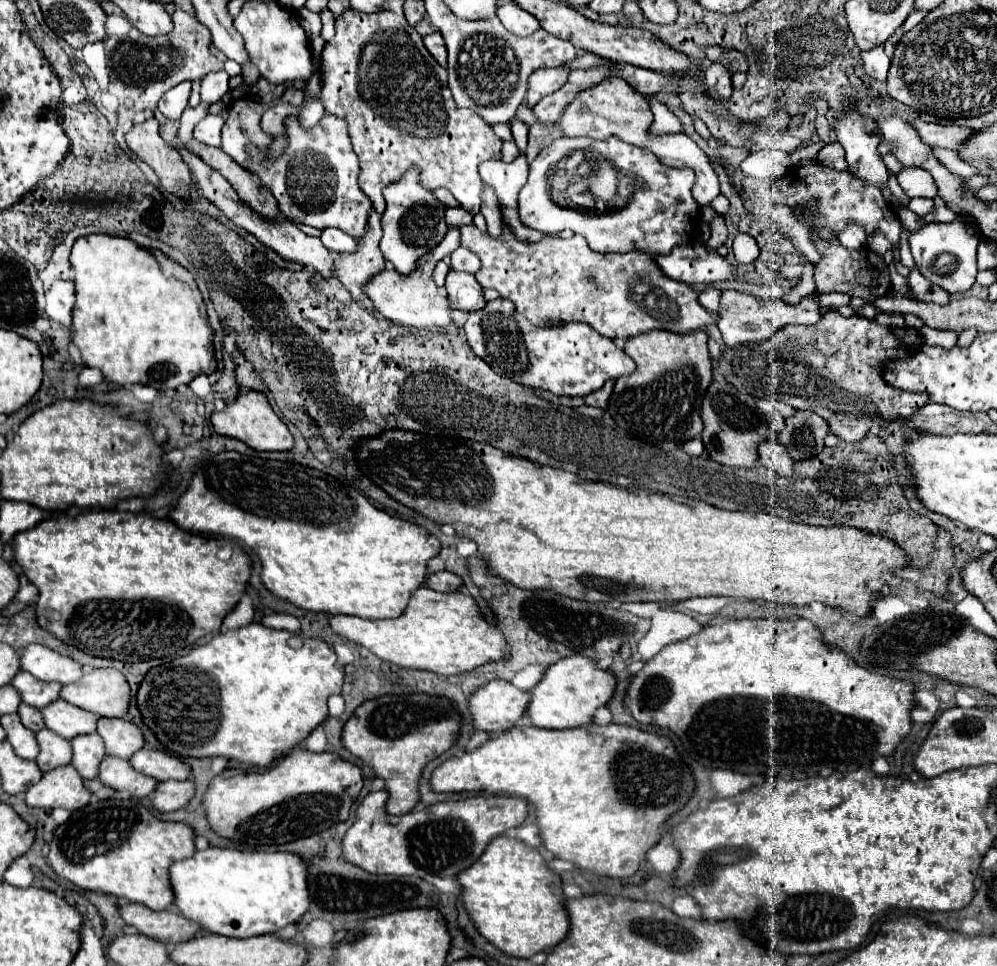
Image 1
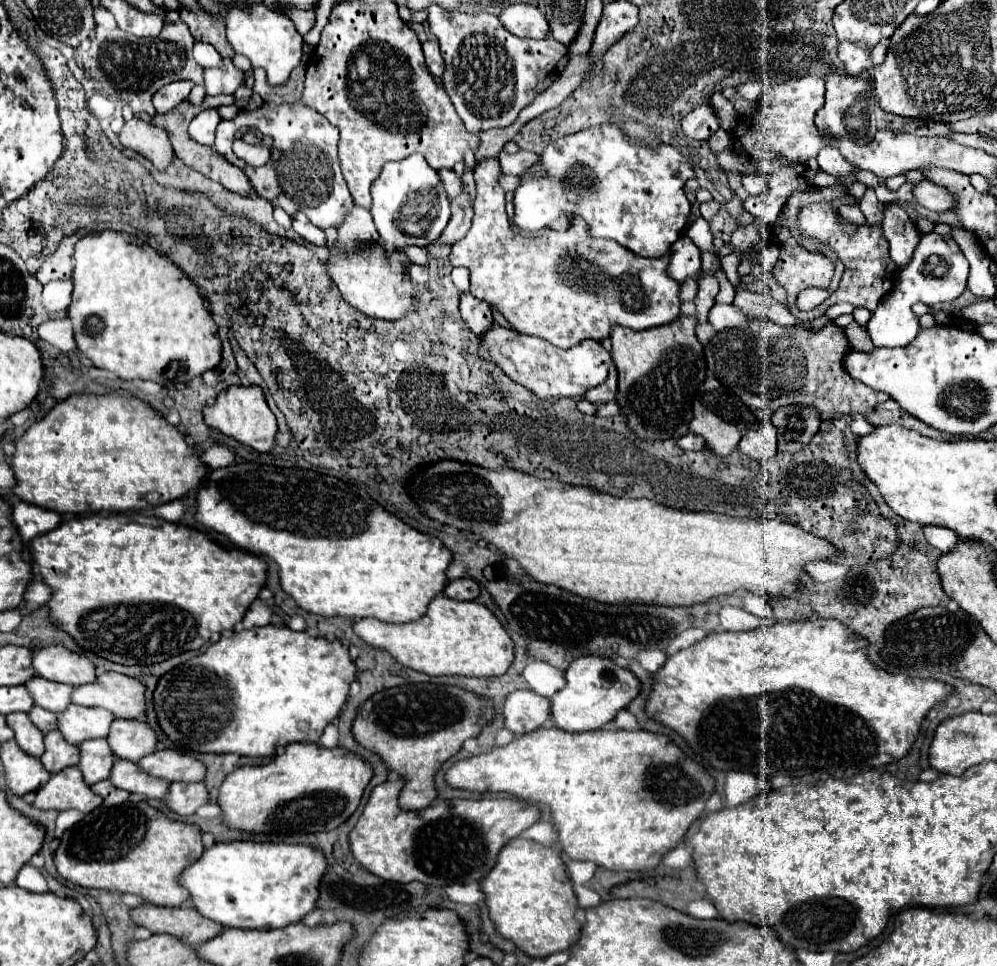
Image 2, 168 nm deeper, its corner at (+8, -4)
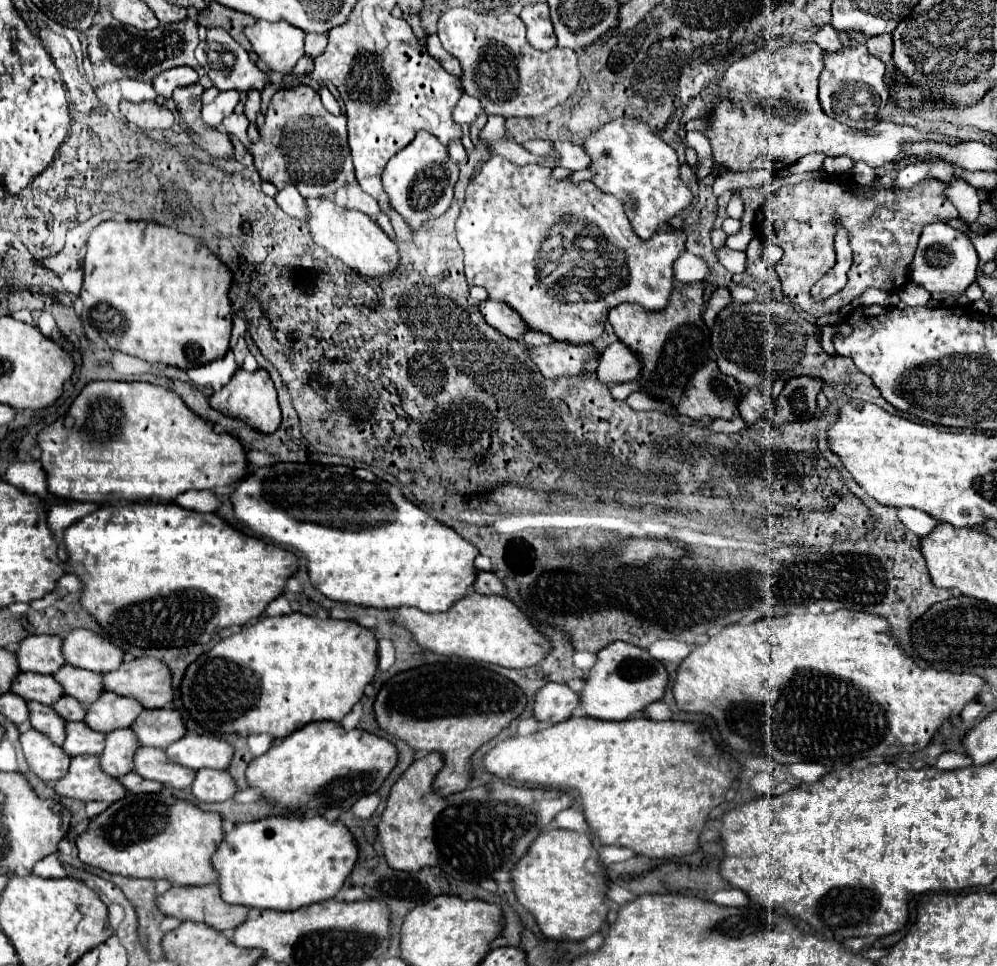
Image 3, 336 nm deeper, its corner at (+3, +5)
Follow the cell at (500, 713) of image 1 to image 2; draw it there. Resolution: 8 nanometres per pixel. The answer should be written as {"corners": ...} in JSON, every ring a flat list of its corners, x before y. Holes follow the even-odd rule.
{"corners":[[529,690,511,692,501,708,503,726,521,736,549,720,549,700]]}

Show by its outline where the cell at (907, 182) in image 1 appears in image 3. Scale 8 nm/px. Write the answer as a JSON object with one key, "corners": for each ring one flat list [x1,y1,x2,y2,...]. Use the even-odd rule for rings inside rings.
{"corners":[[952,181,946,187,946,197,954,203,960,213,960,219,968,223,976,223,980,213,980,199,976,189,966,181]]}

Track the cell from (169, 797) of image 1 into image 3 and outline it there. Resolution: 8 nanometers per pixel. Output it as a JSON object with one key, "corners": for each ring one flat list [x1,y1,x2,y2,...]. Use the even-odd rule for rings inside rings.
{"corners":[[200,769,192,783,192,793,196,799,214,803,214,801,228,801,236,795,238,787,230,773,218,769]]}

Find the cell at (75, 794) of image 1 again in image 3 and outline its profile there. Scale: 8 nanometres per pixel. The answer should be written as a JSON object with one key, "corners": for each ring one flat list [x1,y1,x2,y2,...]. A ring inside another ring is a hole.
{"corners":[[78,755,72,757,70,771,56,781,56,791,64,797,74,797,80,801,118,801,126,795,126,787,102,773,98,765,98,755]]}

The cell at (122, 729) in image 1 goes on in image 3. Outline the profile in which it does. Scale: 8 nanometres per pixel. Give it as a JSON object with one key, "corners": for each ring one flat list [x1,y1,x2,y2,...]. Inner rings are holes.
{"corners":[[146,709,134,721,132,731,138,735,140,745,164,749,186,733,186,723,176,709]]}

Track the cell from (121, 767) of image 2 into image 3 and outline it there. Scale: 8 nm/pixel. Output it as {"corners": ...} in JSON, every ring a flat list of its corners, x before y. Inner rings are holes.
{"corners":[[140,747,136,751,134,765,136,765,134,771,144,779,160,781,162,785,172,789,190,787,190,781,194,781,196,773,182,765,174,765,174,761,166,761,164,749,154,749,154,747]]}

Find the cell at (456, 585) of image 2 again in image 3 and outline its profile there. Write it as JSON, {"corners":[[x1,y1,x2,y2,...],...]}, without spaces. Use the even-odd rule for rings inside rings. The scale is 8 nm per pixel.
{"corners":[[478,573,478,579,474,581,474,591,482,595,504,595,506,587,500,581,496,573]]}

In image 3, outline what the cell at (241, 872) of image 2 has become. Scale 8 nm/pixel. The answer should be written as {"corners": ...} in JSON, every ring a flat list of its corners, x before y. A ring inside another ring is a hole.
{"corners":[[318,815,312,819,266,817,242,823,226,835,214,853,214,867,220,873,218,881,226,903,294,911,332,899,350,877,356,859,358,843,342,821,330,823]]}

